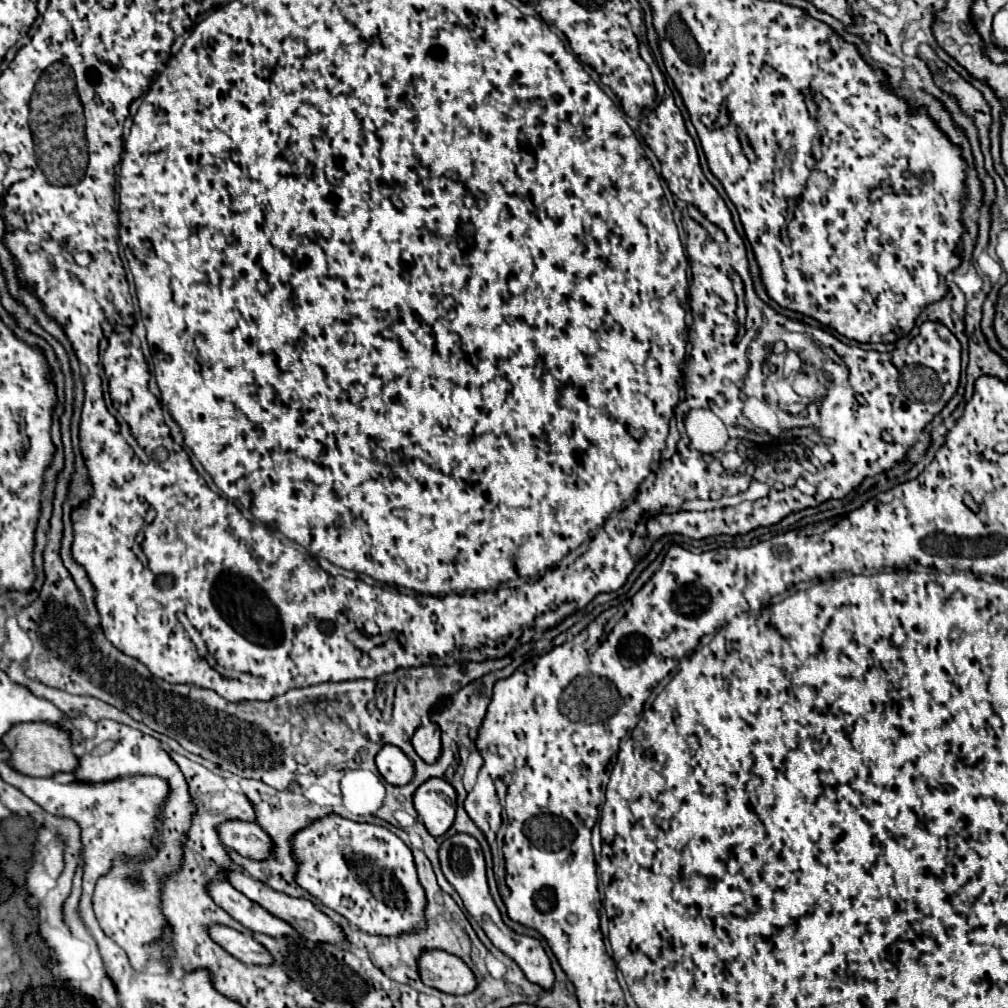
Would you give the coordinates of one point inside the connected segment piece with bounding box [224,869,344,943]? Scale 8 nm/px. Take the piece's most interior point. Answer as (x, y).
(300, 913)

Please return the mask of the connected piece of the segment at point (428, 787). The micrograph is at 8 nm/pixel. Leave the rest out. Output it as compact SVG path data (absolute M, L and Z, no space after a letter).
M444 779L424 781L414 791L412 801L430 835L444 835L452 827L456 815L456 791Z

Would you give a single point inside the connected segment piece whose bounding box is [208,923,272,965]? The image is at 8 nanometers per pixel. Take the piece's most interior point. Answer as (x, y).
(243, 947)

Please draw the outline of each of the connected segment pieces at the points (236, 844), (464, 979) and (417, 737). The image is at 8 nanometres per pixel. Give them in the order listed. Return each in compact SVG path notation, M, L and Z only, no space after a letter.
M230 819L230 821L220 823L216 827L216 833L218 833L218 839L226 847L238 851L244 857L260 861L270 855L272 841L256 823Z
M424 949L418 957L418 973L424 985L442 993L466 995L476 987L474 973L468 965L442 949Z
M432 721L420 725L416 729L416 733L412 735L412 747L422 761L434 763L440 757L440 749L442 749L438 725L432 723Z

